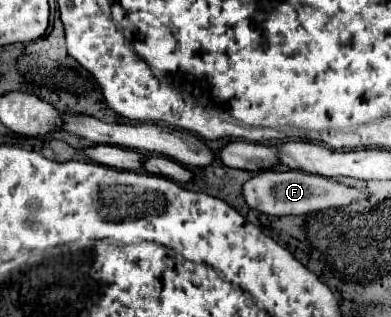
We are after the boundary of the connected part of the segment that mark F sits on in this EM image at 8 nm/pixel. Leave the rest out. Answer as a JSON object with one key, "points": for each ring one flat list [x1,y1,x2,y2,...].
{"points":[[268,170,268,172,258,172,252,180,244,184,244,198,250,208,256,208,264,214,272,214,272,216,294,214,296,216,296,214,308,214,308,212,318,212,328,208,342,208,362,198,368,198,368,194,354,186,340,184,334,178,314,176,300,170,284,170,284,172]]}

